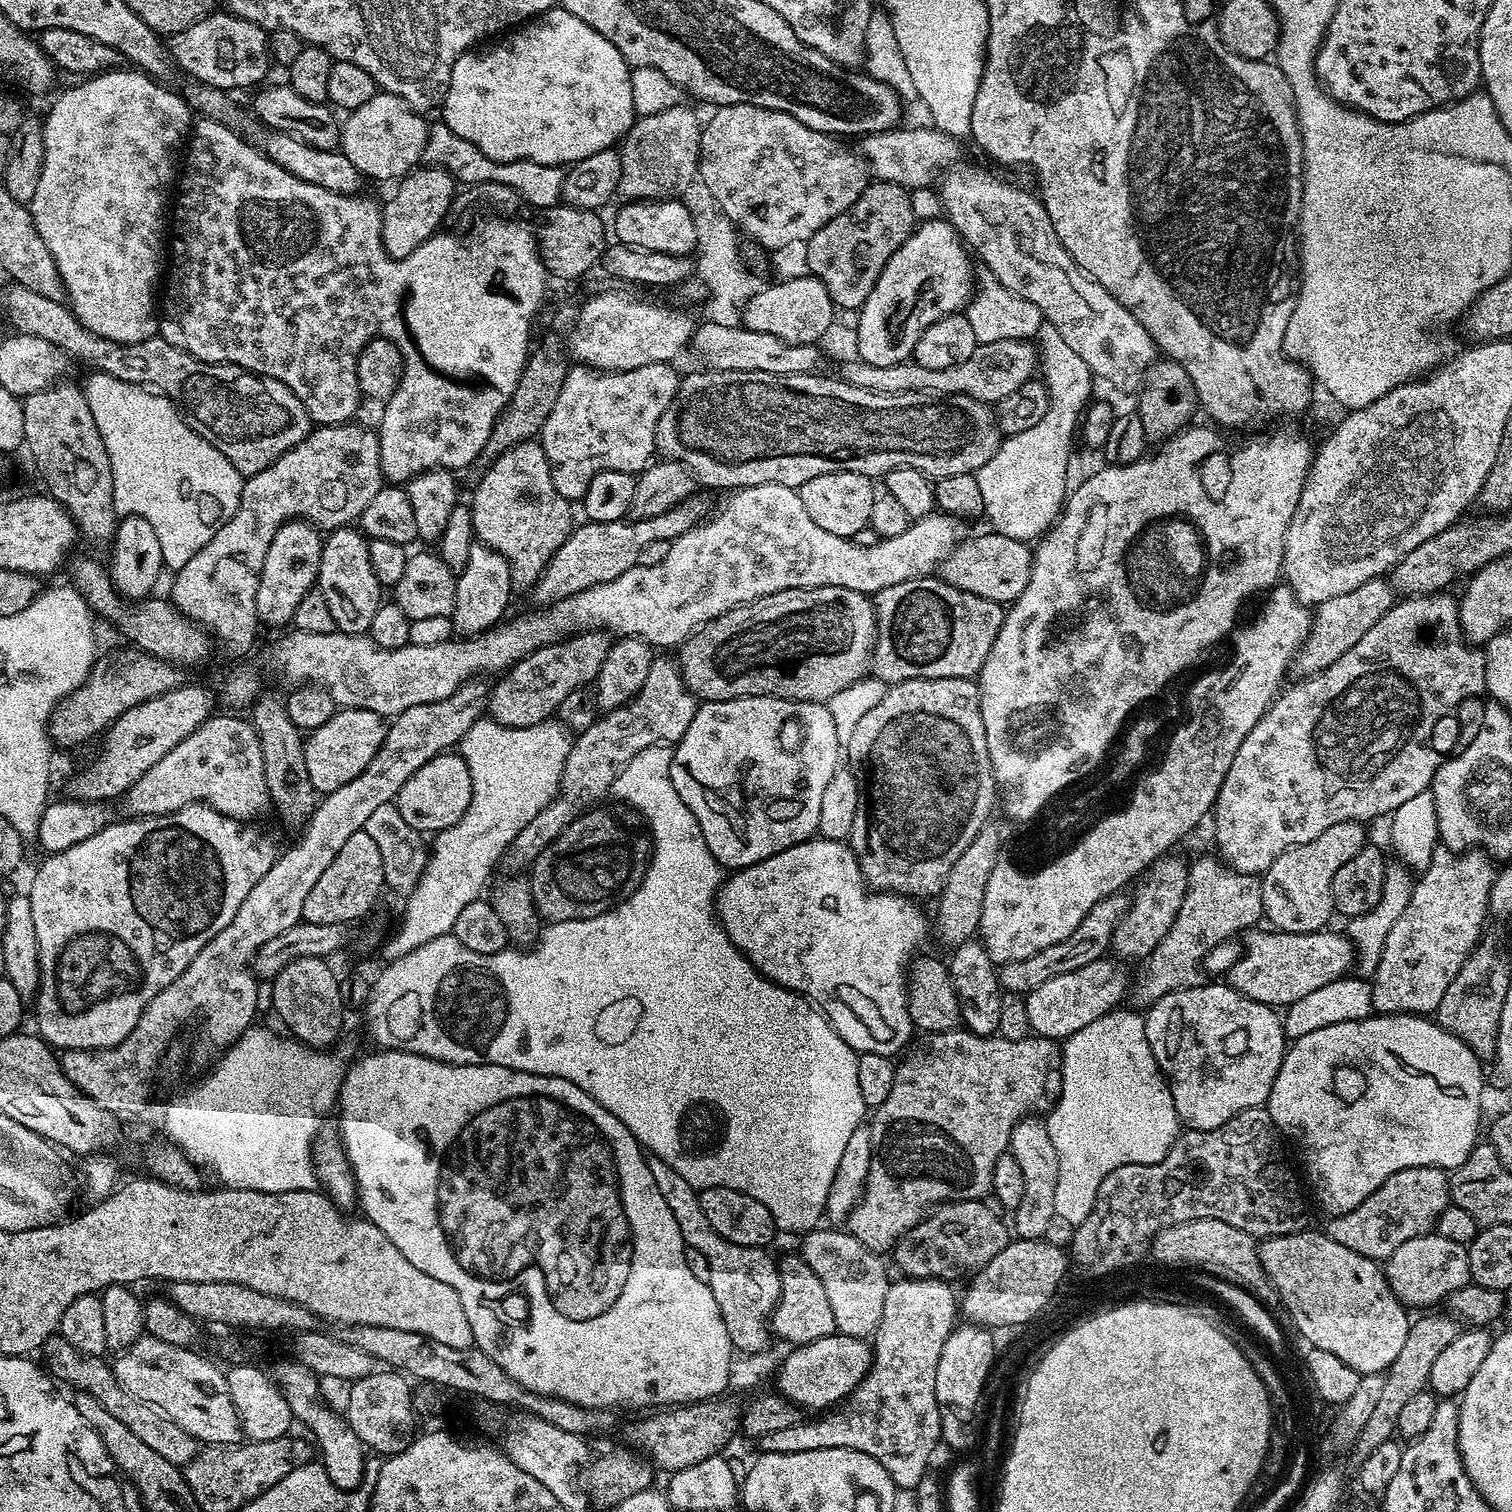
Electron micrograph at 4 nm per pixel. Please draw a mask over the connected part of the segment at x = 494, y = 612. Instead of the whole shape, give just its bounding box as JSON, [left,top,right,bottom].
[451,543,514,638]

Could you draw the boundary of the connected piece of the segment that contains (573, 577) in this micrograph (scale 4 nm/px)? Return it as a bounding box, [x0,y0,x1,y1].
[530,494,709,605]

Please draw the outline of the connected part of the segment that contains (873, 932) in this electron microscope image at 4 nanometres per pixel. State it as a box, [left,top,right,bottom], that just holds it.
[714,838,930,1056]

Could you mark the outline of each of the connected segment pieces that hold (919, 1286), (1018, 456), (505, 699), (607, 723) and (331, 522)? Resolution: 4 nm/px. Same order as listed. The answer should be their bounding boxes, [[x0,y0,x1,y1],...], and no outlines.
[[760,1279,958,1490],[974,322,1094,538],[487,630,610,728],[510,654,698,866],[172,422,385,656]]

